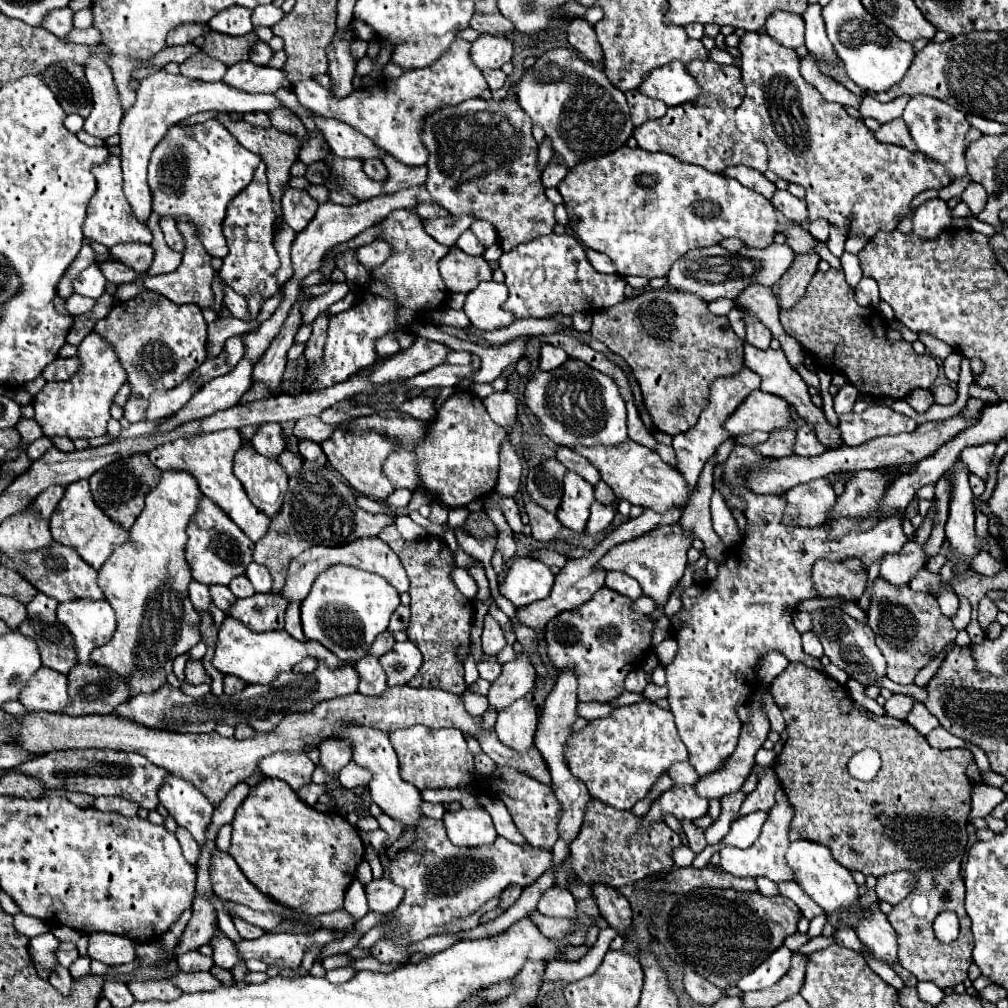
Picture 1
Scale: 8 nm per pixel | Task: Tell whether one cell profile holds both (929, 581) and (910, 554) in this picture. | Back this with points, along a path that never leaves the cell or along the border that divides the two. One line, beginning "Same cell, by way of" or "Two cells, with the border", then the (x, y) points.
Two cells, with the border (909, 584), (909, 582), (912, 580), (912, 577), (914, 577), (914, 575), (922, 567), (926, 566)

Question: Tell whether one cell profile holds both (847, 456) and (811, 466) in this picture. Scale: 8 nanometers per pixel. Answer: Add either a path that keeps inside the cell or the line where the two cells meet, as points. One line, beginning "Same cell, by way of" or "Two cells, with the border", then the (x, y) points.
Same cell, by way of (833, 458)

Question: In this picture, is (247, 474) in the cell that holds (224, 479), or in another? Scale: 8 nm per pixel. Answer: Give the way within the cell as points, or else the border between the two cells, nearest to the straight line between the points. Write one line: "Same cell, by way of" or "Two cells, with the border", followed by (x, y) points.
Two cells, with the border (243, 445), (233, 460), (234, 475), (246, 490), (250, 501), (271, 520)

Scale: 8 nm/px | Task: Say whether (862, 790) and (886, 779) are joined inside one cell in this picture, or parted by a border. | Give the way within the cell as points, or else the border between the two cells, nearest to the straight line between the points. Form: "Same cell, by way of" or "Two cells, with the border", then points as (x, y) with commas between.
Same cell, by way of (874, 787)

